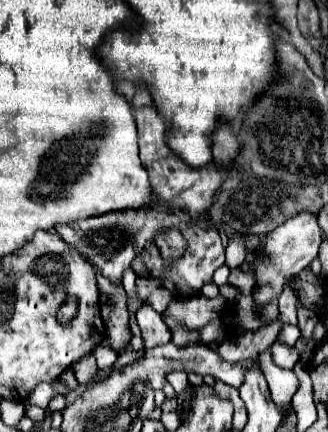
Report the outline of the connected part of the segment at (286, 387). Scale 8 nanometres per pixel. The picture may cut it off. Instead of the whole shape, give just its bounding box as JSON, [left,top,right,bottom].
[258,350,300,408]

